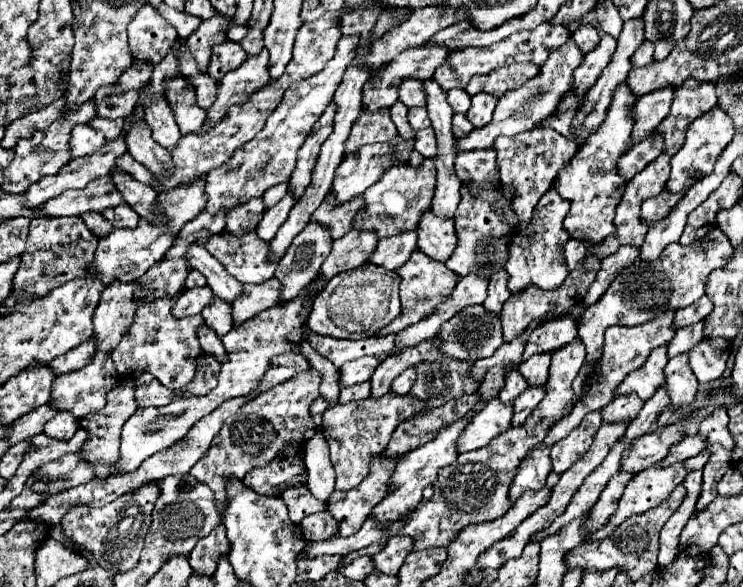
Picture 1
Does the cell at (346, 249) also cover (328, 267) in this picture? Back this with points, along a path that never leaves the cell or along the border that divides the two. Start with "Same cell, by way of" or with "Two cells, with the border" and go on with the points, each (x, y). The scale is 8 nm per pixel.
Same cell, by way of (336, 255)

